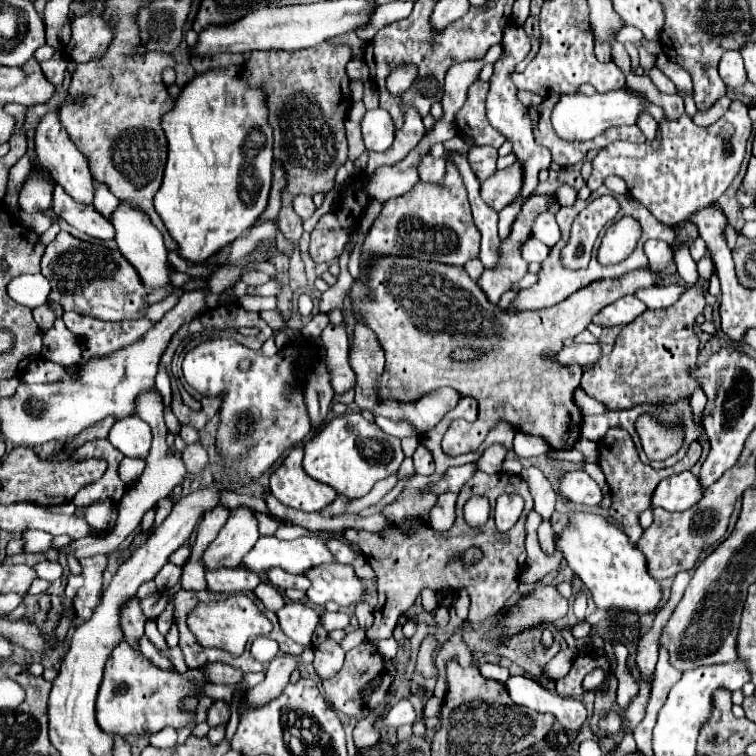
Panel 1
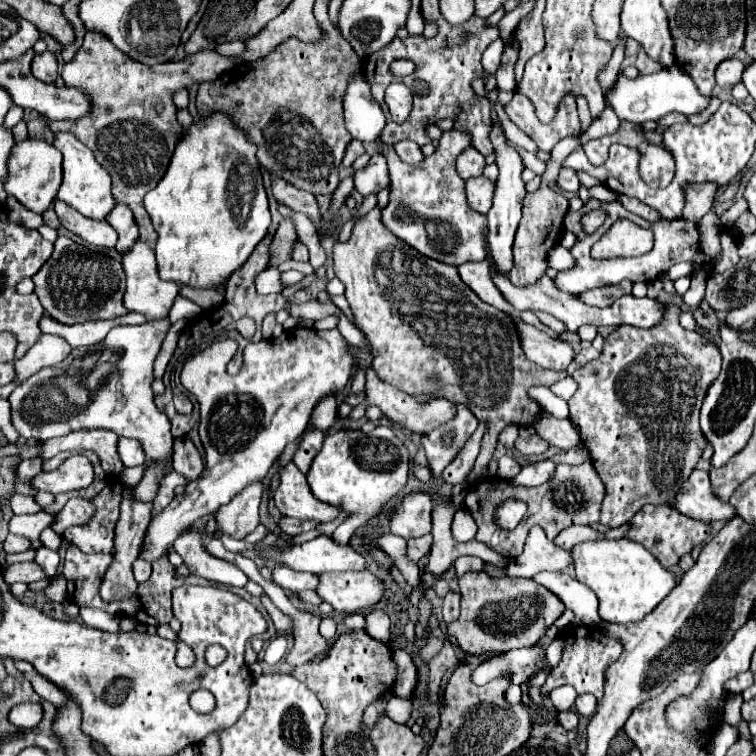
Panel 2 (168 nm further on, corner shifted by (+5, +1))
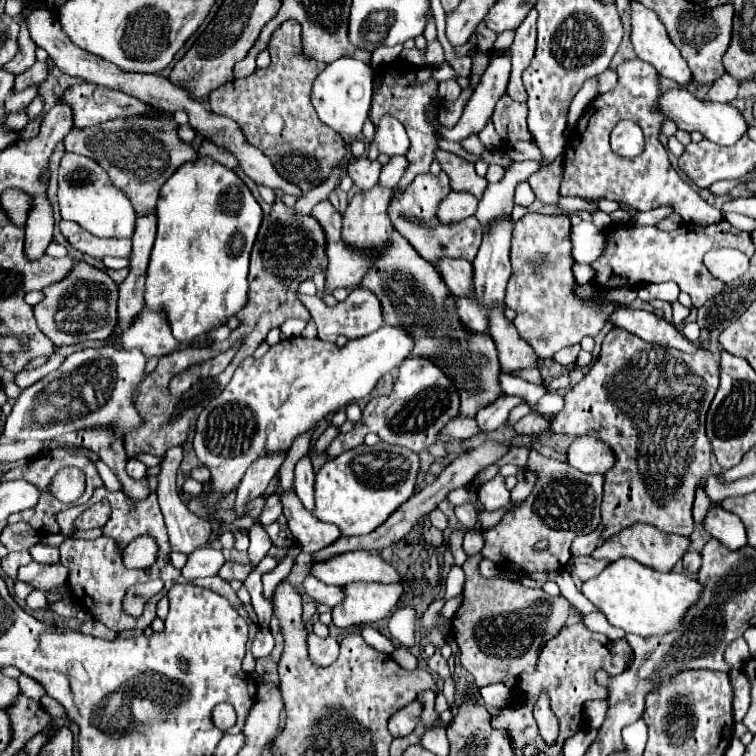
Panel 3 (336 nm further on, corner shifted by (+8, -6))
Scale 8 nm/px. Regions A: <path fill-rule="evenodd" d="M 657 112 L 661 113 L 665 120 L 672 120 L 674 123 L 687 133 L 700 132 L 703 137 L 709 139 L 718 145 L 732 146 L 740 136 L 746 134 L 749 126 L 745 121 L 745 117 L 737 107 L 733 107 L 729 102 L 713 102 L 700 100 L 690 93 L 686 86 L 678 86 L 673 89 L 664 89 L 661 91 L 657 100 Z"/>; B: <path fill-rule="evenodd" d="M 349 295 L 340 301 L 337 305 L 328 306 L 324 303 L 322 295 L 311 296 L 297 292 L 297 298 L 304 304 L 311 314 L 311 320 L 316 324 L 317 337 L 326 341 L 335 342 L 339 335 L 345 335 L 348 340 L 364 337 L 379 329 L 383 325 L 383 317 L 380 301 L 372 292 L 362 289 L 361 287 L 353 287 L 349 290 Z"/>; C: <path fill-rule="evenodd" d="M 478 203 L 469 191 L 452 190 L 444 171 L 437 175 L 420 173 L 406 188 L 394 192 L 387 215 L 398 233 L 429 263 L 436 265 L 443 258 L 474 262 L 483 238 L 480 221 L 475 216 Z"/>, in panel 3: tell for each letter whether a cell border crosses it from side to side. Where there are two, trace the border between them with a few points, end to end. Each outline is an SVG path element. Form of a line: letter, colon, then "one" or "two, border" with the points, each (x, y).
A: one
B: one
C: two, border (453, 190), (439, 203), (435, 216), (445, 223), (455, 222), (466, 216), (474, 216)

